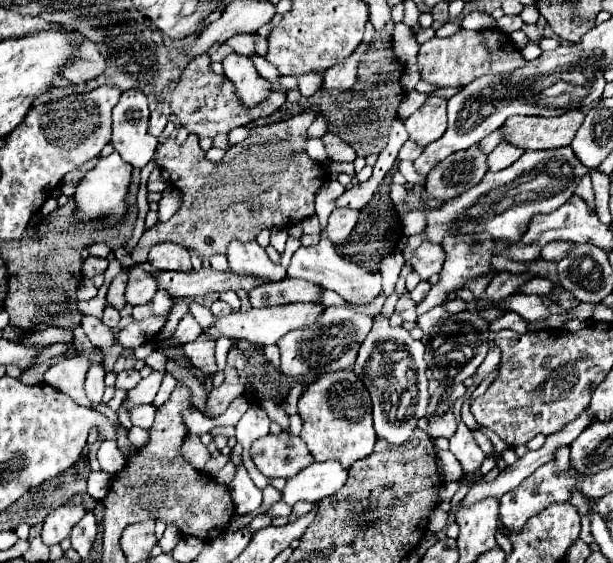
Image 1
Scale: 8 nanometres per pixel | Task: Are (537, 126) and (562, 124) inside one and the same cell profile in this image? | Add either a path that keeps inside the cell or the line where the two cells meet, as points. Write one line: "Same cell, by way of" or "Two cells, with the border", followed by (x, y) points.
Same cell, by way of (549, 123)

